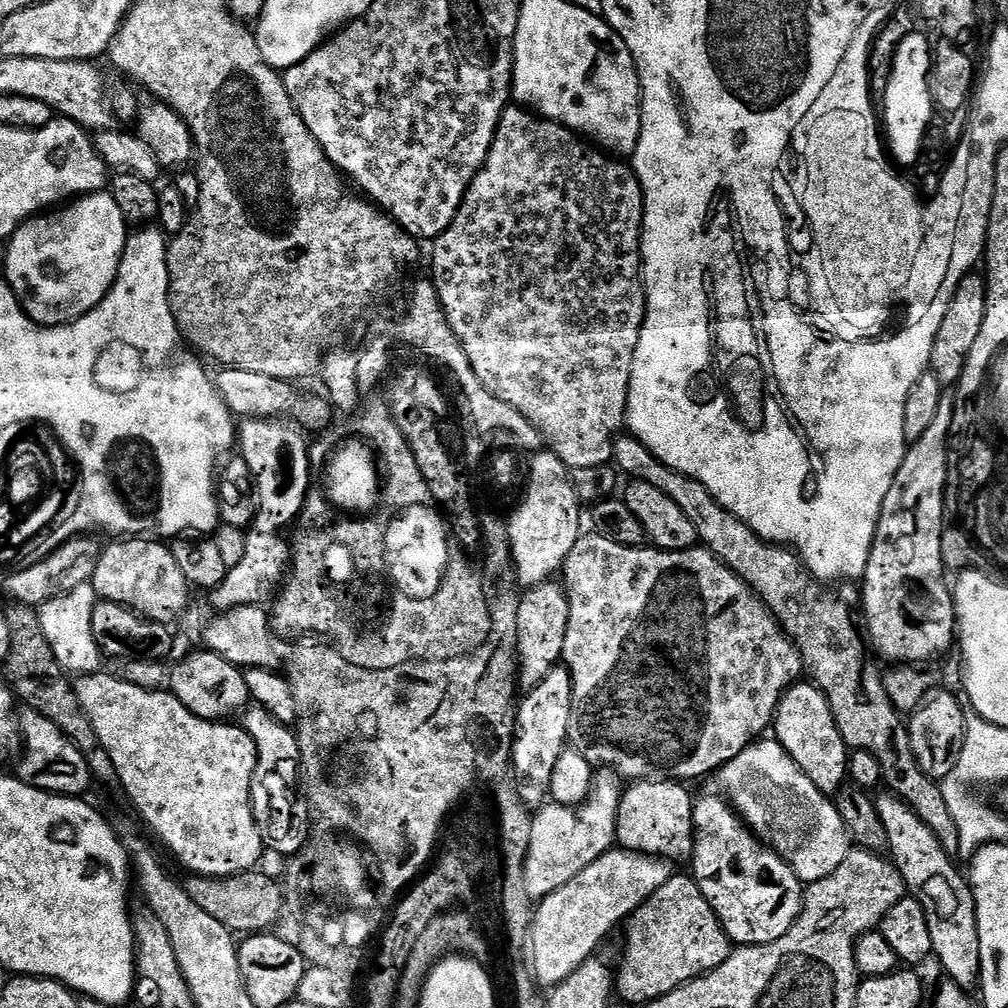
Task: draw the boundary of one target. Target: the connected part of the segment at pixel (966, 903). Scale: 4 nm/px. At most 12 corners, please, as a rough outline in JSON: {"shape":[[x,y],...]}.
{"shape":[[875,797],[888,852],[926,910],[932,956],[980,983],[972,885],[905,800]]}

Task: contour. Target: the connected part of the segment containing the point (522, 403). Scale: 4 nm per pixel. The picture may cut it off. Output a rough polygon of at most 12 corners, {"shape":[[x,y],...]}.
{"shape":[[505,107],[430,279],[478,382],[611,465],[646,315],[623,159]]}

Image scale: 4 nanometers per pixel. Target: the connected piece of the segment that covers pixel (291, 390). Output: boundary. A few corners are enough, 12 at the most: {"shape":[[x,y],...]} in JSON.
{"shape":[[221,367],[216,389],[237,418],[287,418],[323,433],[334,408],[287,380]]}

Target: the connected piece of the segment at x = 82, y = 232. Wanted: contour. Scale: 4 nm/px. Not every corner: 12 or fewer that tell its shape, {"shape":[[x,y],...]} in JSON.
{"shape":[[111,191],[21,224],[3,279],[35,324],[70,324],[116,280]]}

